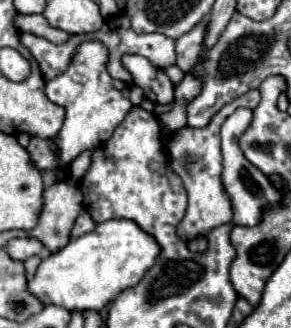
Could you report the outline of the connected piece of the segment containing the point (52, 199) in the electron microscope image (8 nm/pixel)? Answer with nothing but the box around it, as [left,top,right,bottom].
[16,179,82,251]

